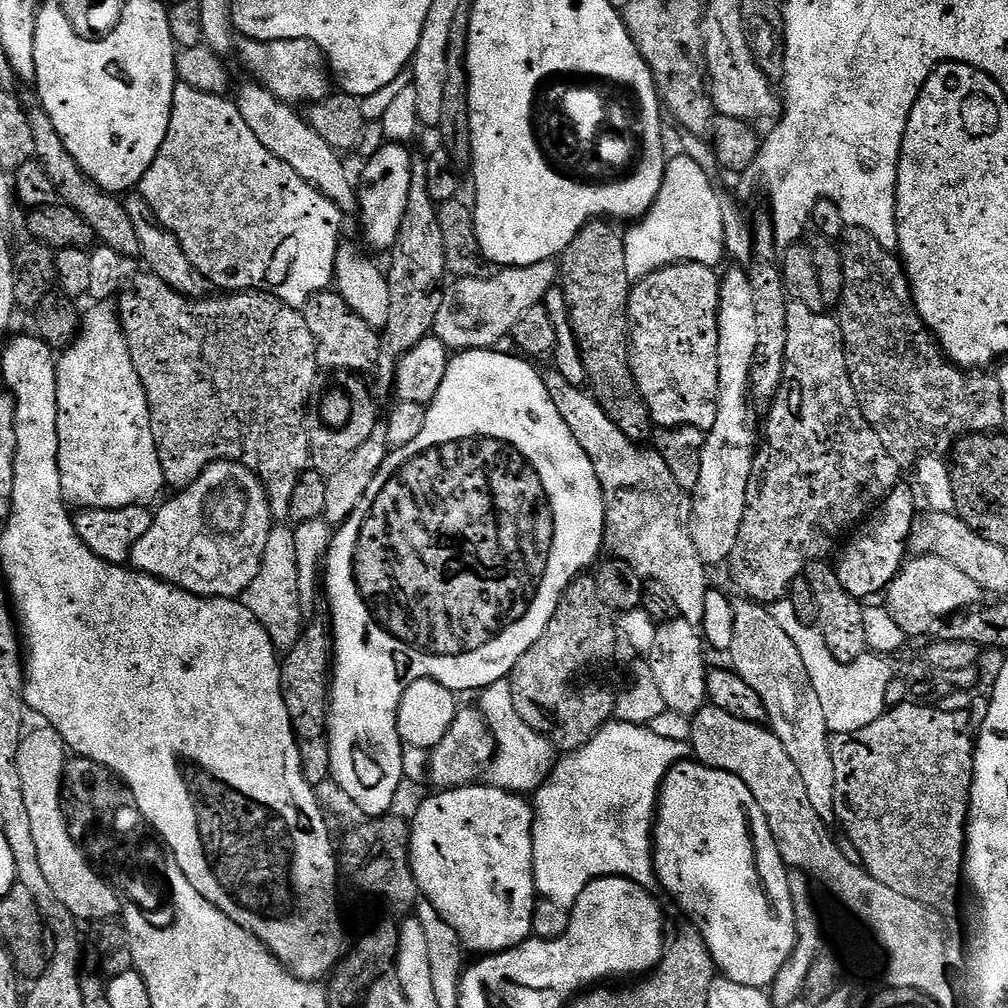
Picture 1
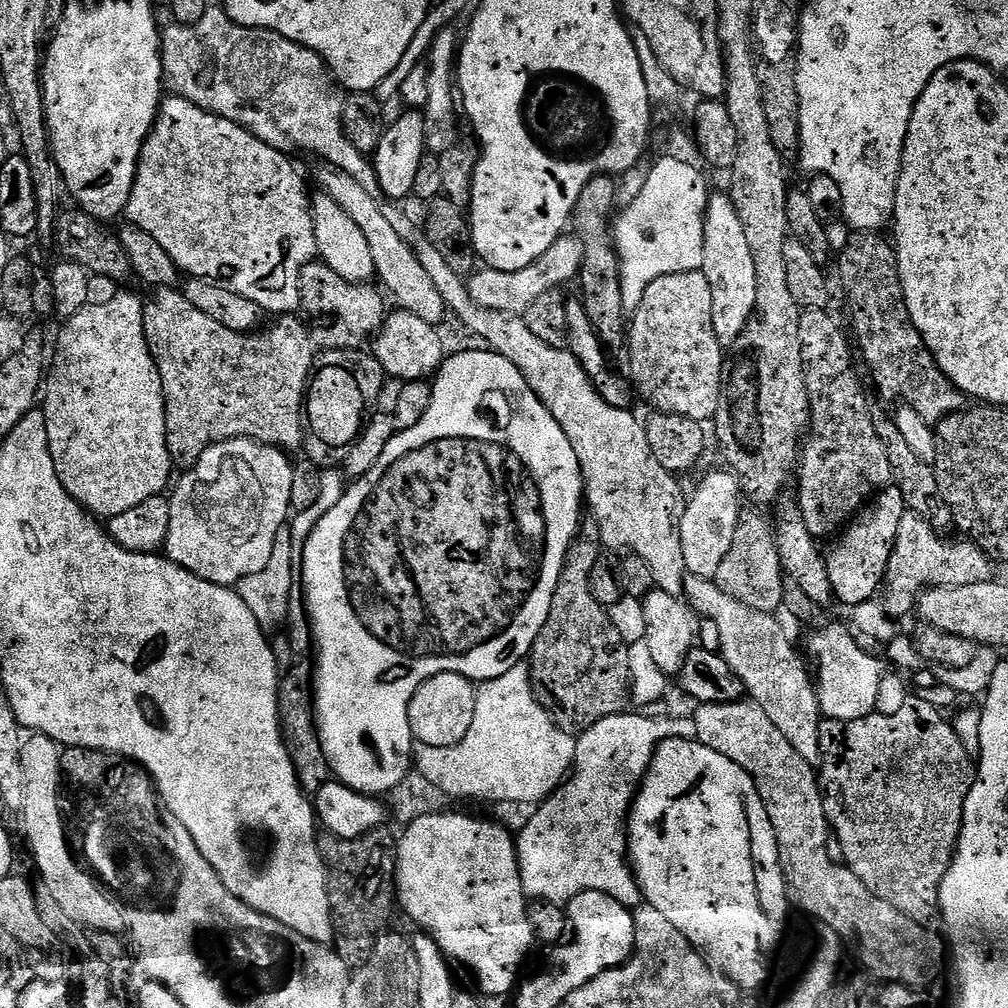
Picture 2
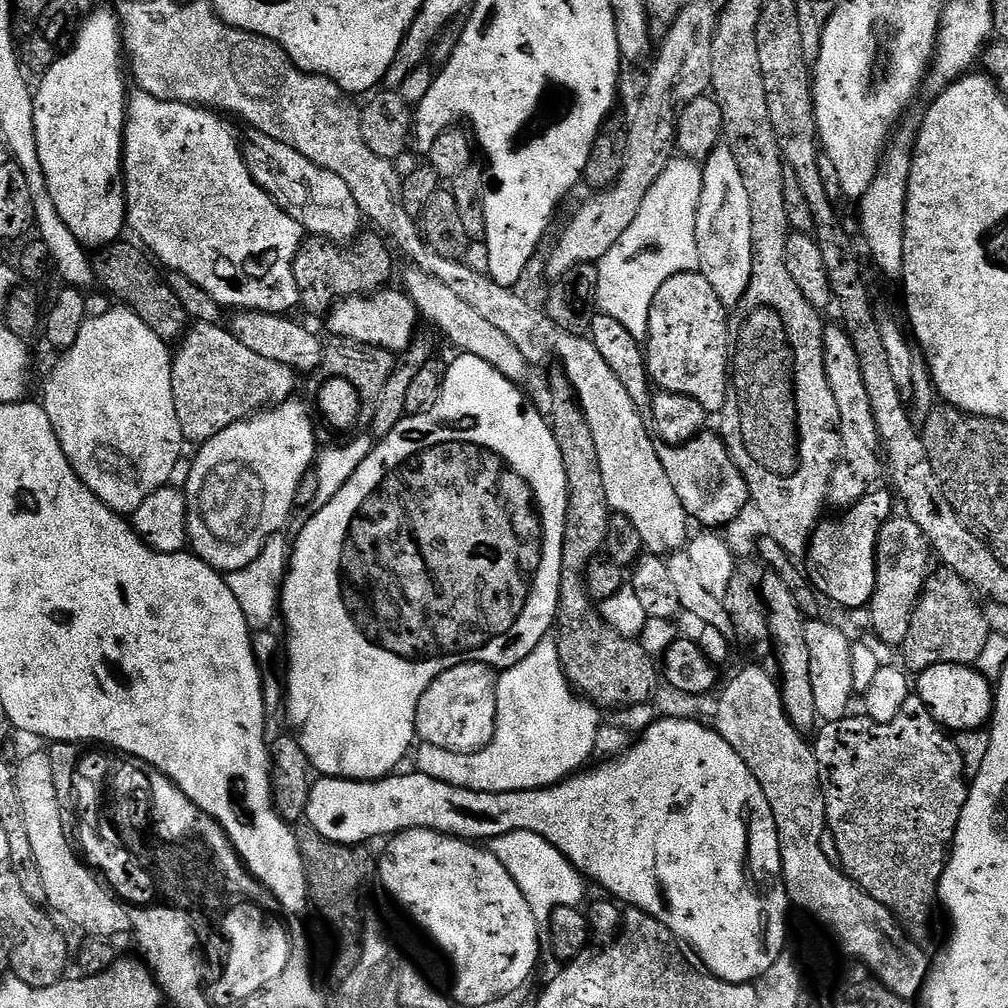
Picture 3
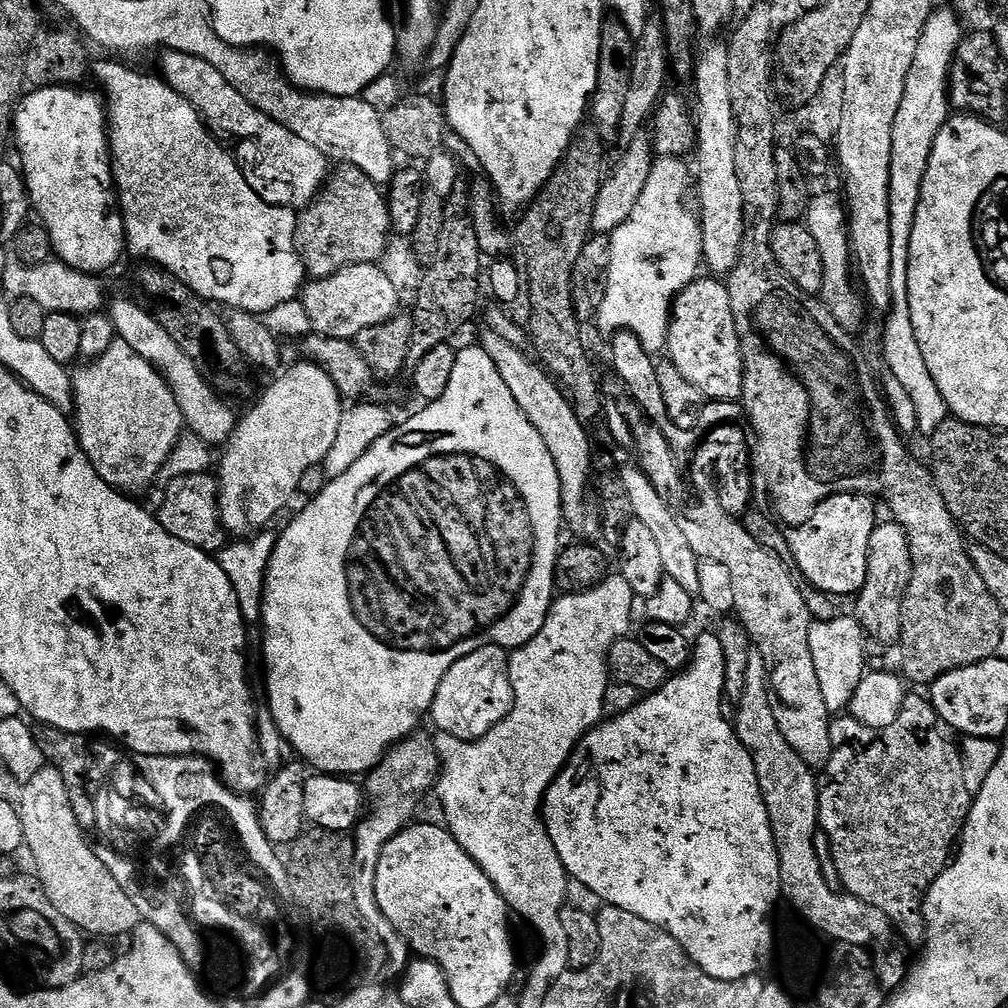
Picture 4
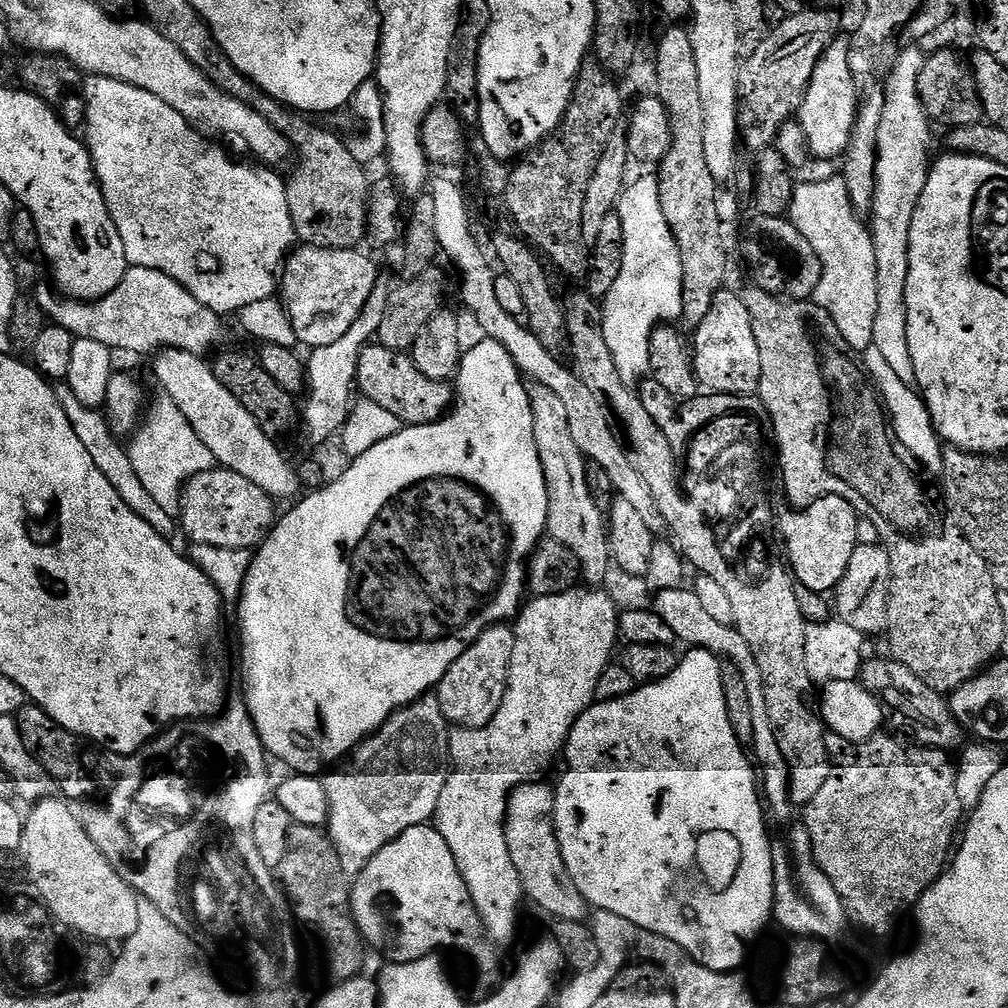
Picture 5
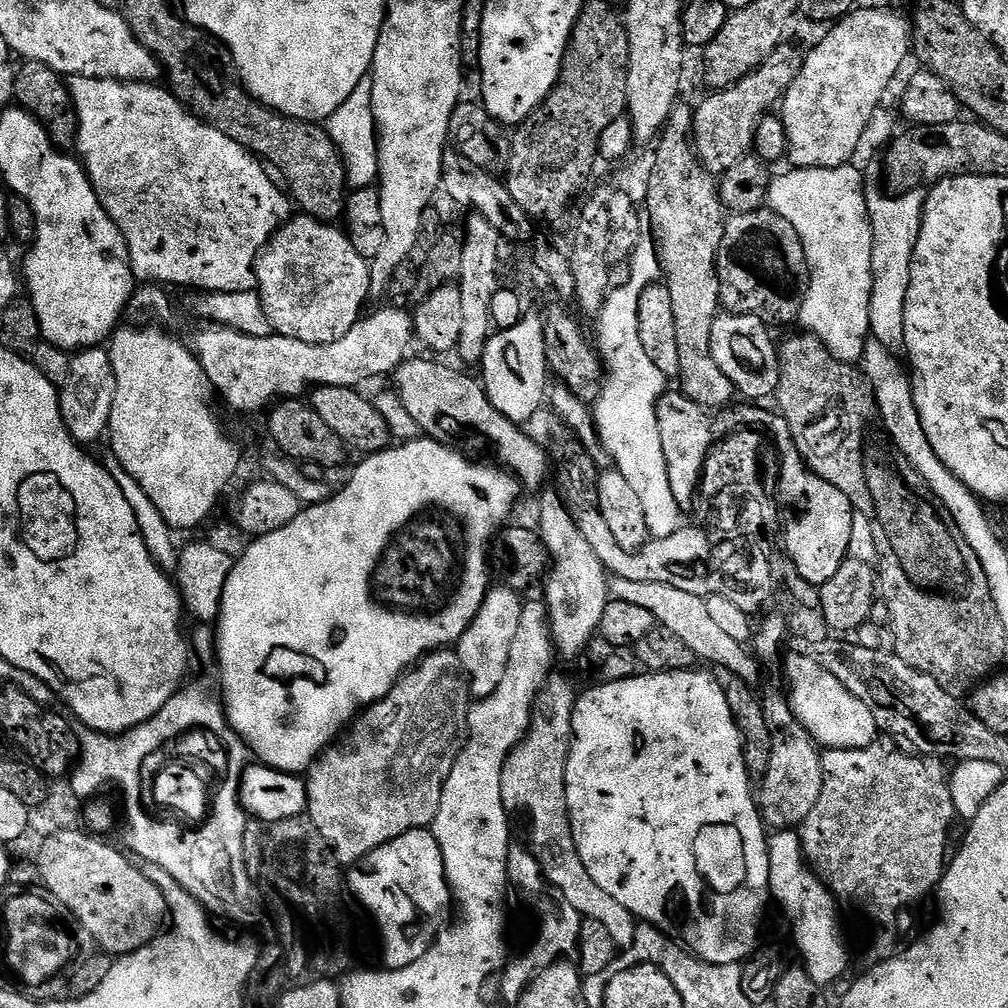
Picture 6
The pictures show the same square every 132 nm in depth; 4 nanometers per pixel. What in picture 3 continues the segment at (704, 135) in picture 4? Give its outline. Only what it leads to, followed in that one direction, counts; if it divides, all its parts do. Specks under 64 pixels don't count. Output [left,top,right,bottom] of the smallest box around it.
[696,146,752,310]

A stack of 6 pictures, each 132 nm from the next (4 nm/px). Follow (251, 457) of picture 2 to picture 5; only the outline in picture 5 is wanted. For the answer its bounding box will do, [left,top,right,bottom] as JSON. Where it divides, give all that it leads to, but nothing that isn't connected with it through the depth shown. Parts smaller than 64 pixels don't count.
[302,278,393,444]

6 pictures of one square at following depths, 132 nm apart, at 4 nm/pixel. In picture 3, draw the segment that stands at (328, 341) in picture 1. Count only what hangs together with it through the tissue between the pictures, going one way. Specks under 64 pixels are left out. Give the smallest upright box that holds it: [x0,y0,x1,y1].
[292,230,392,317]

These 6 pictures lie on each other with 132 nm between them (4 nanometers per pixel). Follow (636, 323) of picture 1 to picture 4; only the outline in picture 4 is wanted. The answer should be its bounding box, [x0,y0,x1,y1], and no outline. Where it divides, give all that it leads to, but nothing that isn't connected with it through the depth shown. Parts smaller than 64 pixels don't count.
[666,278,744,402]

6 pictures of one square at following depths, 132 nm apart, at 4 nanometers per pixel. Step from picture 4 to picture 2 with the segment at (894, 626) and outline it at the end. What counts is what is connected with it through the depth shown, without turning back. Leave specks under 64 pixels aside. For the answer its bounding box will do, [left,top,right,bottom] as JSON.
[882,511,993,618]

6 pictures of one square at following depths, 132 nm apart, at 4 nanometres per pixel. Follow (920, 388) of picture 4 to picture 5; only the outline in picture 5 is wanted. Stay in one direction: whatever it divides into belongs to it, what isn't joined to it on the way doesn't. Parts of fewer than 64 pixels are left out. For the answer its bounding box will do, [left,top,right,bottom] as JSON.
[870,47,933,385]

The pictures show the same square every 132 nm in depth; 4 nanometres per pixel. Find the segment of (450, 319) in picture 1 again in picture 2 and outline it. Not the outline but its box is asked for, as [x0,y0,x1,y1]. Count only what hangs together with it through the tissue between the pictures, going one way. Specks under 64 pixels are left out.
[467,234,584,314]

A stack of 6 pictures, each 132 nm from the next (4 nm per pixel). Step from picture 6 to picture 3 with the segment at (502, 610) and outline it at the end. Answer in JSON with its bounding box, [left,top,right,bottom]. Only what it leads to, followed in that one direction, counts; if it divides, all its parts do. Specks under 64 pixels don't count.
[416,664,496,752]

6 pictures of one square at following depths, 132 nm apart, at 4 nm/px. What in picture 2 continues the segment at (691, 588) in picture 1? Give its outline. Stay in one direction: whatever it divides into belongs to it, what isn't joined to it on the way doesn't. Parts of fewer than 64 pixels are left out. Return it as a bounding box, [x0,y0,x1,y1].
[383,202,688,597]

